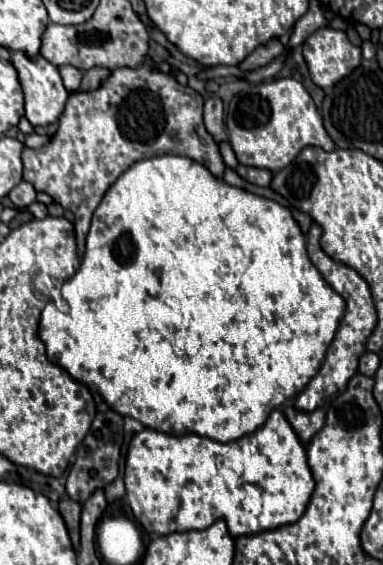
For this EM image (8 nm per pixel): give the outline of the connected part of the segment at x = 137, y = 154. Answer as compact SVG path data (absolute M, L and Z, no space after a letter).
M149 58L137 68L115 68L105 78L105 82L97 90L89 92L71 92L65 112L59 118L59 130L49 140L47 146L39 150L25 148L23 150L23 178L35 186L37 192L47 192L53 202L69 208L75 214L75 234L79 252L85 248L85 238L89 232L89 224L95 208L99 206L107 188L137 160L159 156L159 154L179 154L189 156L201 164L205 164L213 176L223 178L223 158L219 154L219 146L213 136L207 132L203 124L203 102L193 102L193 90L181 86L171 74L159 72Z

